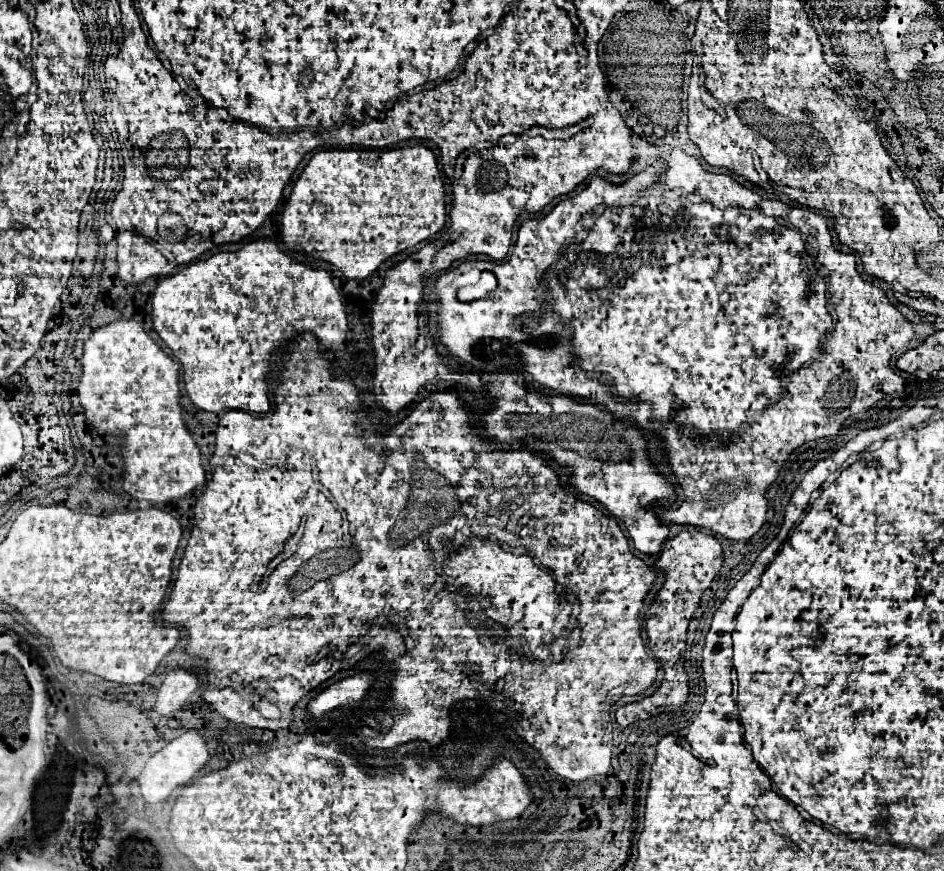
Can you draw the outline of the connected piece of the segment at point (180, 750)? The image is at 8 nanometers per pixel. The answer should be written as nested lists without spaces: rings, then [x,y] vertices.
[[[186,731],[180,737],[172,739],[166,747],[162,747],[158,753],[154,753],[148,761],[146,767],[142,769],[138,777],[140,785],[140,795],[148,803],[160,803],[168,799],[168,793],[174,793],[178,787],[184,787],[188,781],[194,779],[194,775],[208,763],[208,749],[204,739],[196,731]]]

